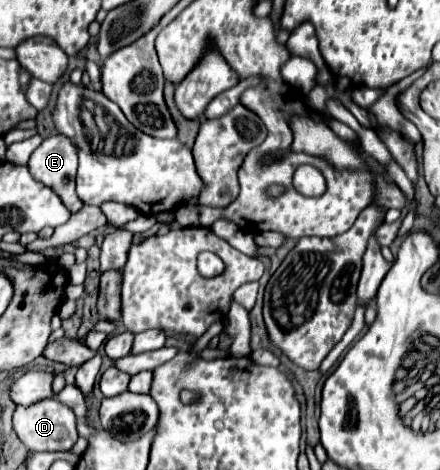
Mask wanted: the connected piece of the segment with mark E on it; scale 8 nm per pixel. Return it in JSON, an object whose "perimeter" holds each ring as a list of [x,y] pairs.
{"perimeter":[[[53,134],[45,138],[31,154],[27,168],[37,182],[53,188],[71,212],[79,212],[85,206],[75,192],[77,152],[65,136]]]}

